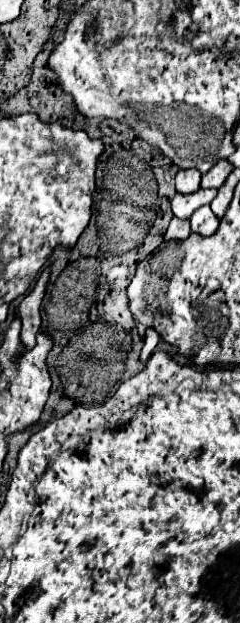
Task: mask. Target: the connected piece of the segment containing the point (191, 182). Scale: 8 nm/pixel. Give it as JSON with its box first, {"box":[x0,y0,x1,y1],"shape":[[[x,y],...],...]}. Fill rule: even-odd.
{"box":[175,170,201,194],"shape":[[[179,170],[175,176],[175,190],[179,194],[191,194],[199,188],[201,174],[197,170]]]}

